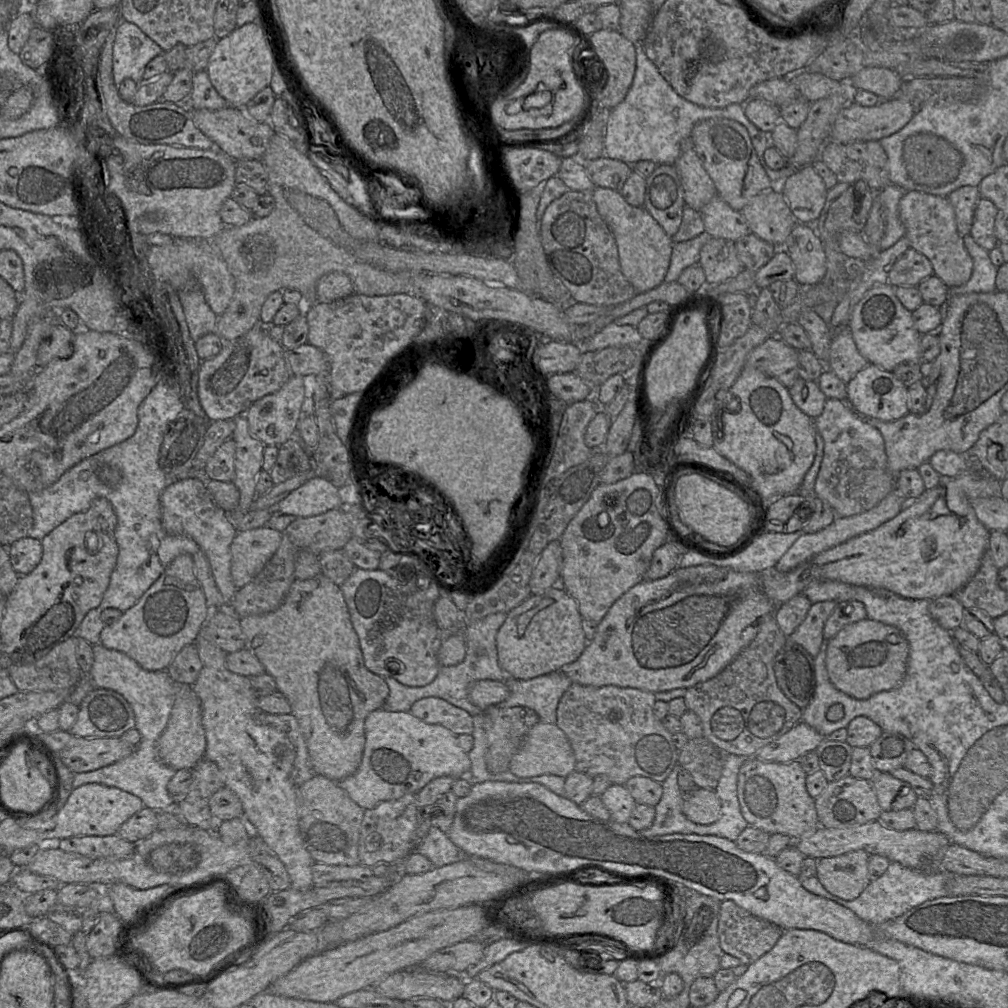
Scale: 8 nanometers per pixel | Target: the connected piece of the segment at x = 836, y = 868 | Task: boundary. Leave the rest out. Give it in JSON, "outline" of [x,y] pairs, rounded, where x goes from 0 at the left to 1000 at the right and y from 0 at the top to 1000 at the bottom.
{"outline":[[[848,843],[831,849],[812,852],[810,870],[827,889],[837,893],[846,893],[863,876],[862,849],[857,843]]]}

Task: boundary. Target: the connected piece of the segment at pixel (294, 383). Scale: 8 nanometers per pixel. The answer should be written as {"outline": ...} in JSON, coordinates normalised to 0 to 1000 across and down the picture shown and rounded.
{"outline":[[[289,372],[276,388],[253,398],[242,410],[248,430],[263,442],[277,443],[289,436],[295,420],[300,414],[300,403],[303,399],[305,385],[306,378],[303,374]]]}

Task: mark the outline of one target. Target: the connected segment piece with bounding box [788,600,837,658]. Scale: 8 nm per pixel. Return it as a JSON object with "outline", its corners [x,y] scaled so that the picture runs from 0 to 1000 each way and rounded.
{"outline":[[[827,595],[807,598],[797,617],[782,633],[796,640],[809,653],[817,635],[818,618],[829,600]]]}

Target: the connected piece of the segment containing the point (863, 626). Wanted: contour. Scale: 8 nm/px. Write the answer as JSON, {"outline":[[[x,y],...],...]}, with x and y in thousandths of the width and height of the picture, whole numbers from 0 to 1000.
{"outline":[[[862,613],[837,621],[821,637],[819,662],[823,676],[849,693],[860,693],[891,682],[900,667],[902,639],[891,623]]]}

